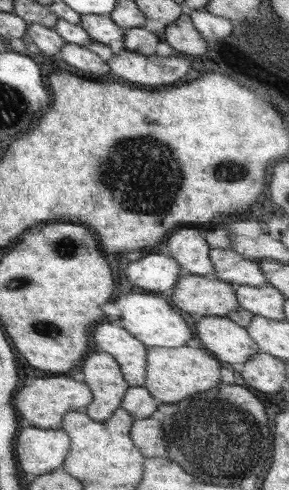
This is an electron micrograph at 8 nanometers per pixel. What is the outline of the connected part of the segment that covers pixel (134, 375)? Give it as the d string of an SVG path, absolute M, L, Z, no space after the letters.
M102 324L94 330L96 349L113 355L120 363L129 386L144 387L149 373L148 346L125 327Z

